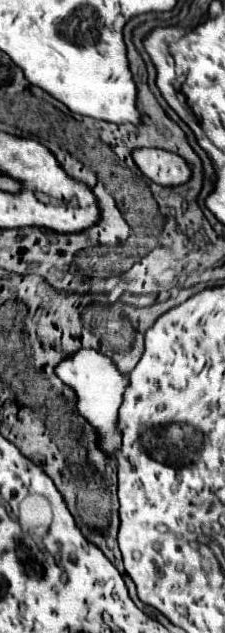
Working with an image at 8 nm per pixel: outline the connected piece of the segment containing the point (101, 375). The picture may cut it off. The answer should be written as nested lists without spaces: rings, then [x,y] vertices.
[[[80,349],[78,353],[62,359],[54,371],[60,377],[60,381],[76,393],[78,413],[82,413],[82,417],[98,433],[98,441],[96,441],[98,449],[106,453],[110,459],[114,459],[114,453],[120,451],[122,447],[122,433],[118,427],[118,407],[122,405],[124,391],[128,387],[126,375],[118,371],[116,363],[110,361],[110,357],[102,355],[96,349]]]

